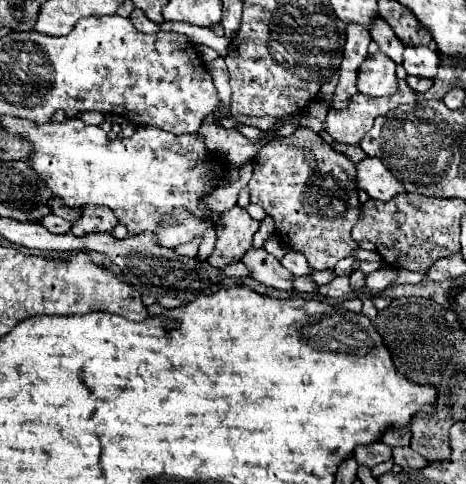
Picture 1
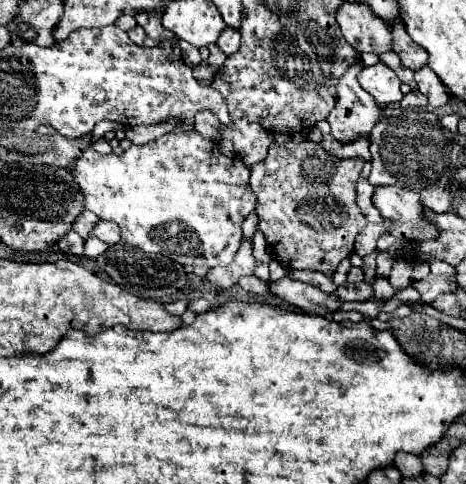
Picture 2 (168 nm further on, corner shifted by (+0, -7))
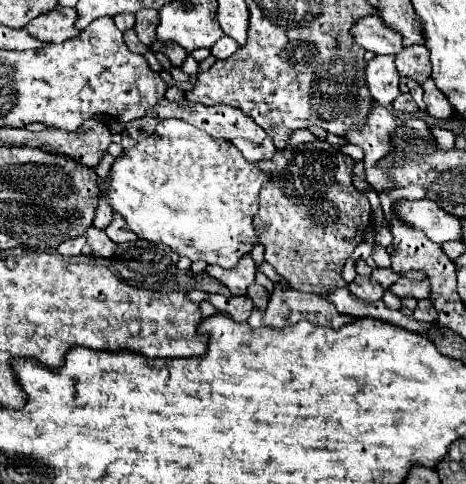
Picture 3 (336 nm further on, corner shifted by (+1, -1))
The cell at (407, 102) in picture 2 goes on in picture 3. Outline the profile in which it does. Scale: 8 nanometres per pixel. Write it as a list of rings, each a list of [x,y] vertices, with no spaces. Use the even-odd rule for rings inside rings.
[[[402,93],[400,97],[396,97],[396,99],[392,101],[392,109],[414,113],[414,111],[418,109],[418,105],[416,105],[416,101],[412,99],[412,95],[410,95],[410,93]]]

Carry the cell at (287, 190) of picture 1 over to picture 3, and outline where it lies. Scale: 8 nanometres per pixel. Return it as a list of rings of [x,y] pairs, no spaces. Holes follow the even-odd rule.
[[[336,147],[330,149],[278,149],[272,159],[256,163],[260,171],[268,171],[272,179],[260,191],[260,211],[254,217],[256,233],[260,243],[266,247],[264,259],[276,269],[278,275],[298,291],[324,295],[334,287],[346,287],[342,279],[342,267],[356,245],[364,241],[364,229],[370,223],[370,203],[352,183],[354,159],[340,153]]]

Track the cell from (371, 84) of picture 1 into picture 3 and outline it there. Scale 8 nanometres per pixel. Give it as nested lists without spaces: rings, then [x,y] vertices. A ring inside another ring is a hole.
[[[376,55],[372,61],[366,63],[364,73],[366,73],[366,85],[374,101],[388,107],[400,95],[398,89],[400,75],[392,55]]]

